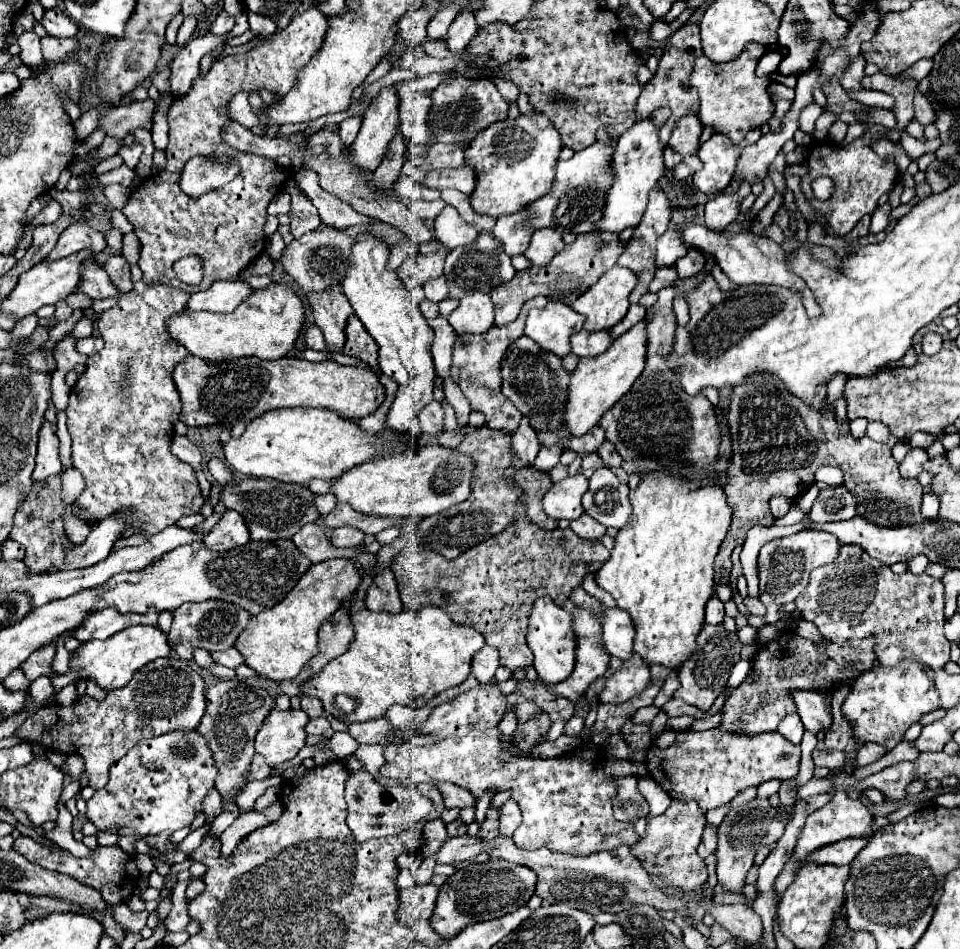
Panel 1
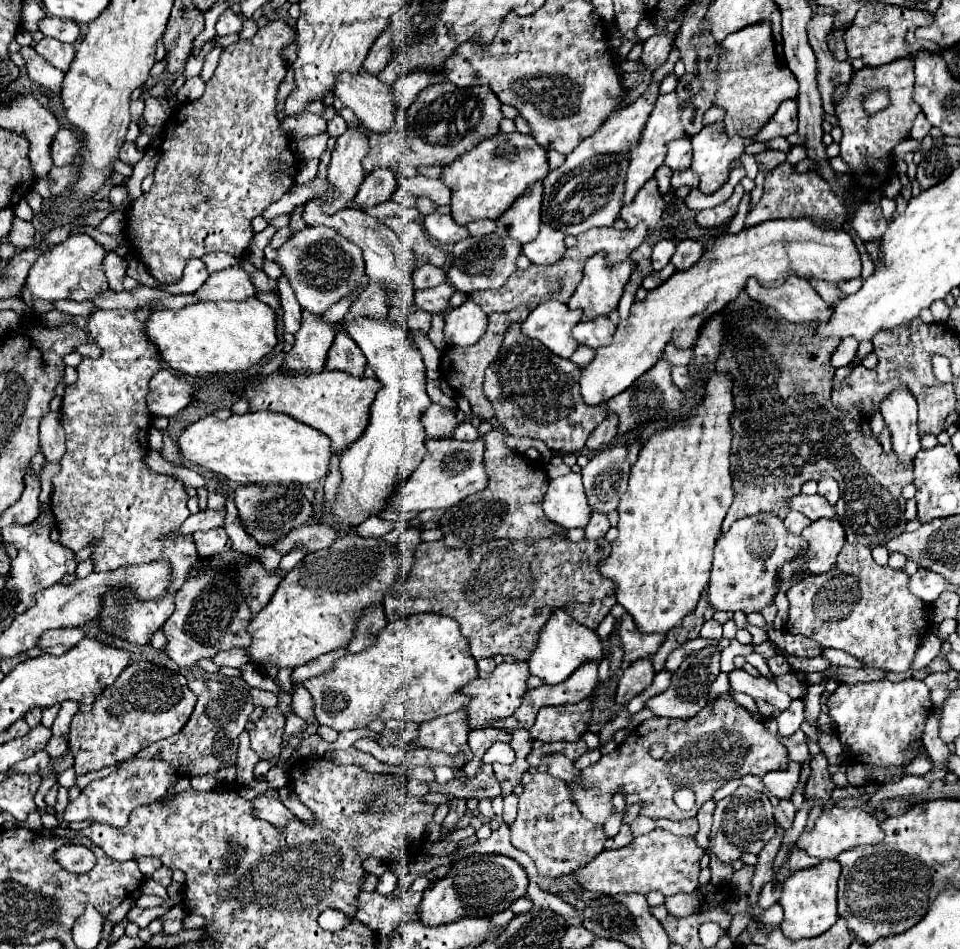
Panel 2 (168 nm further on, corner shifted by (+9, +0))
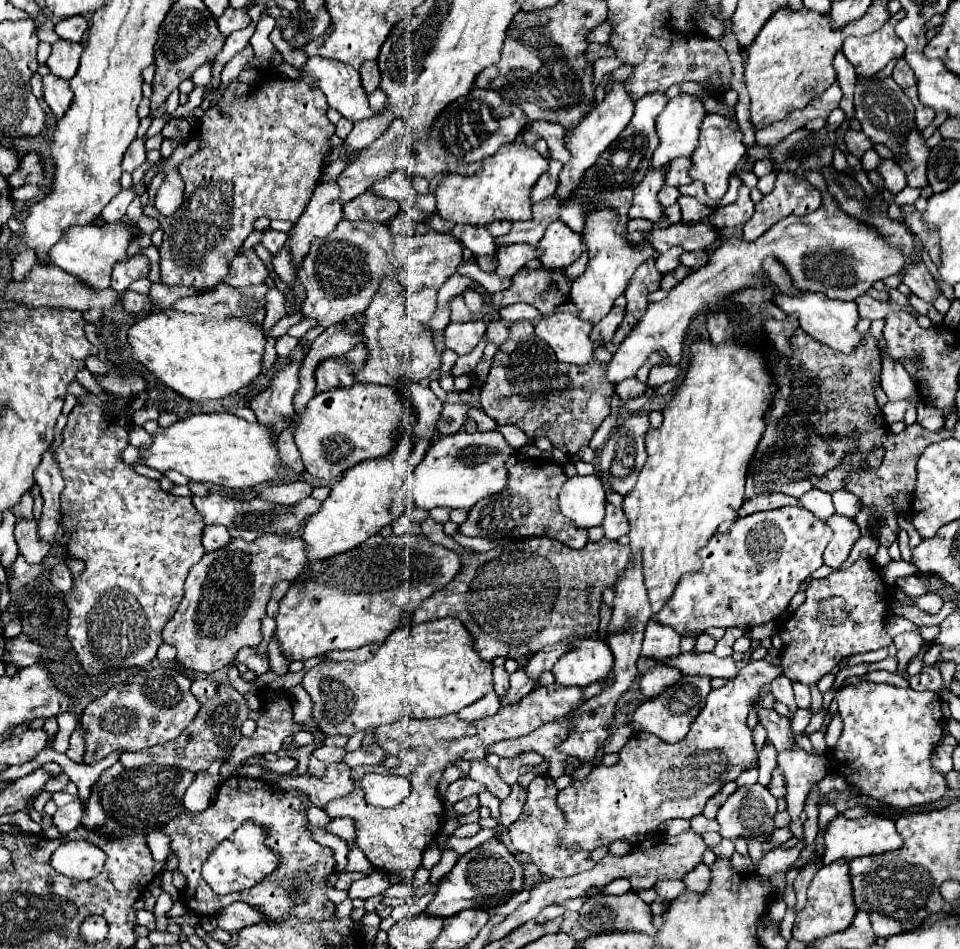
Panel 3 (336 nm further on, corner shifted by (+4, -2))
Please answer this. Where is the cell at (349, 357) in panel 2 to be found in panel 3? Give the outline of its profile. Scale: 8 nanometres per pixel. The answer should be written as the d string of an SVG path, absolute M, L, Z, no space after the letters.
M338 357L324 359L316 369L316 393L328 391L334 387L352 387L354 383L356 381L350 367Z

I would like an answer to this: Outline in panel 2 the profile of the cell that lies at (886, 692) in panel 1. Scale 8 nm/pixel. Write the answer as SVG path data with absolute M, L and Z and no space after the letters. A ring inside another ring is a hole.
M883 679L867 685L841 683L829 697L827 707L837 725L839 741L847 747L855 763L863 763L875 769L877 783L893 783L903 777L903 767L915 759L925 721L933 711L929 689L923 681L917 679L907 679L901 683ZM887 767L897 767L897 771L883 773L883 769Z

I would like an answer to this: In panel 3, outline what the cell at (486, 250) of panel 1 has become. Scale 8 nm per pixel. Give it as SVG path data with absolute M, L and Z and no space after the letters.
M516 243L516 245L500 245L496 247L494 261L496 261L496 273L500 277L512 277L520 267L524 267L530 259L536 259L538 253L532 245Z

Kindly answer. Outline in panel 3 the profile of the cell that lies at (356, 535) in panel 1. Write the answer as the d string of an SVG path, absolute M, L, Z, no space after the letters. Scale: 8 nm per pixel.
M266 533L264 537L258 537L256 541L248 543L242 539L232 539L226 549L218 549L212 553L206 553L190 571L186 577L186 593L178 607L178 611L172 615L172 619L166 623L162 637L164 643L170 643L178 649L176 661L184 665L186 669L200 671L200 673L212 673L220 671L234 663L236 653L242 647L258 647L262 641L260 635L260 619L266 615L266 603L270 599L272 587L282 579L298 579L306 565L306 541L300 535L276 535Z

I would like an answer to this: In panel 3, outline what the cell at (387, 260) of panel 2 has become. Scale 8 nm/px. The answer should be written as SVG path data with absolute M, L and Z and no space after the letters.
M394 267L380 283L378 293L374 295L370 307L366 309L366 347L370 351L370 357L366 361L366 367L360 373L354 373L356 381L360 383L380 383L390 387L400 387L402 377L410 377L414 381L426 379L434 373L434 377L440 377L440 353L434 349L432 331L424 329L420 321L412 321L406 313L408 305L408 291L402 287L398 279L398 267Z

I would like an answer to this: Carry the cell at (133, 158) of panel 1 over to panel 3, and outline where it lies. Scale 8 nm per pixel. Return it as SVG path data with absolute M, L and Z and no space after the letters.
M136 139L128 151L124 153L124 159L122 159L122 169L132 173L136 167L140 167L142 163L146 161L146 149L144 149L144 139Z

